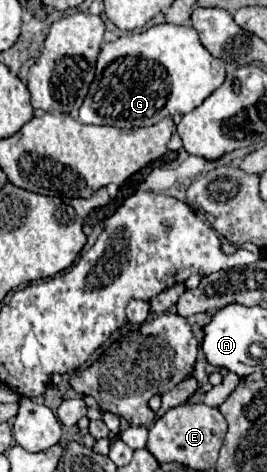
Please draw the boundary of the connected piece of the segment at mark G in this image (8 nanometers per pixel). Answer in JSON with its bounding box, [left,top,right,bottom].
[78,25,226,127]

